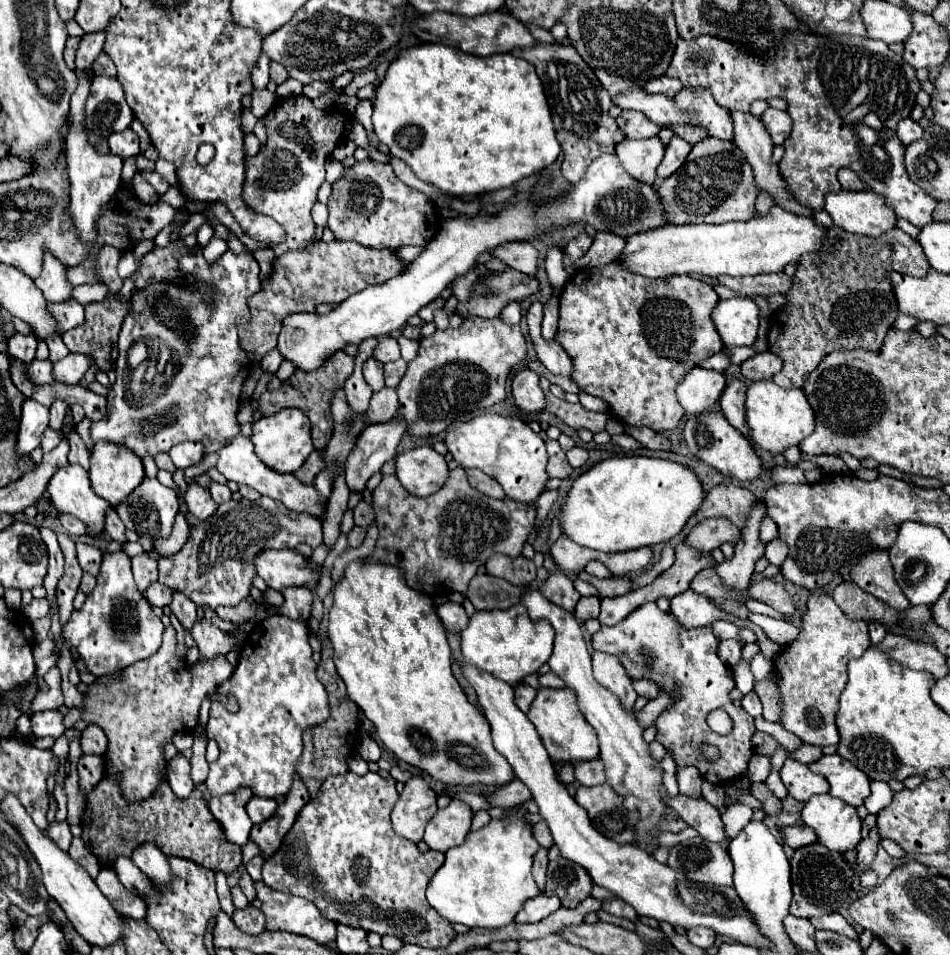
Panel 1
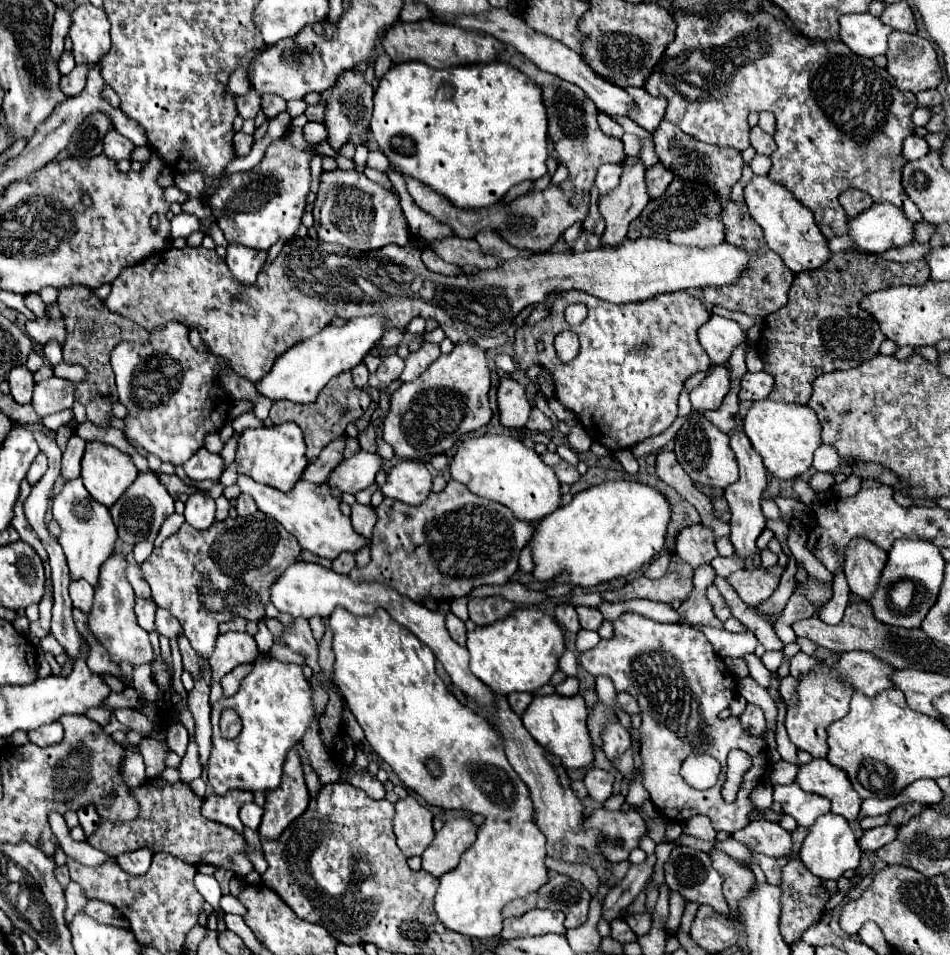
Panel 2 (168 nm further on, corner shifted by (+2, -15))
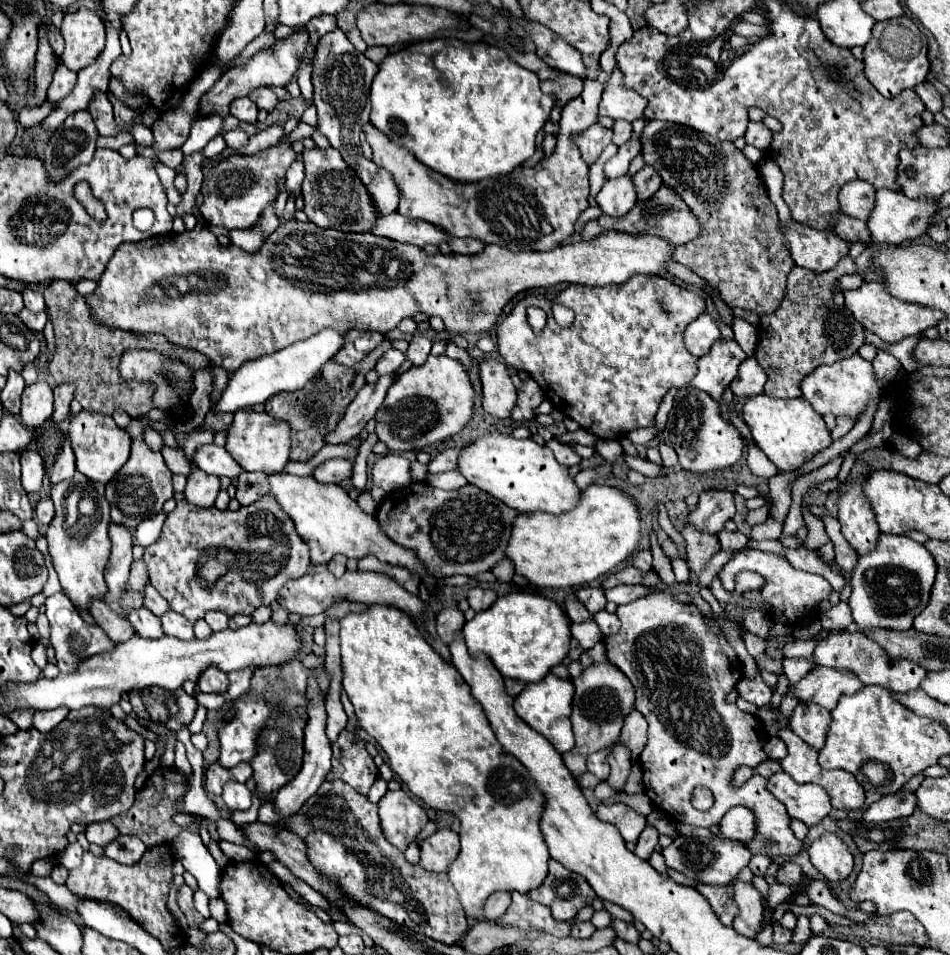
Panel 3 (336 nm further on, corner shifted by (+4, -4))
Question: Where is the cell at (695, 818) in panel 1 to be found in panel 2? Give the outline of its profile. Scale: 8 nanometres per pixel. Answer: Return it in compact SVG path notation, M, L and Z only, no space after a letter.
M718 848L710 850L710 860L714 864L714 870L722 872L724 896L726 896L726 900L730 904L732 916L738 918L738 910L736 910L738 906L736 904L738 904L740 898L744 898L750 892L756 878L754 878L754 874L752 874L752 870L748 866L740 864L738 860L734 860L732 856L728 856L726 852L722 852Z

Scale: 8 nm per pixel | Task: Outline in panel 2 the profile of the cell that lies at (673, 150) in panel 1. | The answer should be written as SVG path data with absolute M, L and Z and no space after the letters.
M654 164L648 168L646 172L646 186L648 186L648 194L652 198L658 198L664 194L664 190L670 186L670 182L674 180L674 172L670 172L664 164Z

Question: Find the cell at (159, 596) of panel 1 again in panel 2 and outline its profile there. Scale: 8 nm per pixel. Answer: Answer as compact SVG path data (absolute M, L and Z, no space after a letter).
M158 608L156 610L156 630L158 630L158 634L162 634L166 638L176 638L182 628L180 628L178 620L170 612Z

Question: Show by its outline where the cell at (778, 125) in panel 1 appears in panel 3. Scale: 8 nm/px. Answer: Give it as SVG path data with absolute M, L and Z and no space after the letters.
M750 121L744 139L746 139L748 145L754 145L754 147L758 147L760 151L766 151L766 149L770 147L772 133L770 133L770 129L768 129L764 123L754 123L754 121Z

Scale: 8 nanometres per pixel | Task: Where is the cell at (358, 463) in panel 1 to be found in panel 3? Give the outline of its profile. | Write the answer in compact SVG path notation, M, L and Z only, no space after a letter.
M330 459L312 471L312 477L320 483L340 483L352 477L352 463L348 459Z

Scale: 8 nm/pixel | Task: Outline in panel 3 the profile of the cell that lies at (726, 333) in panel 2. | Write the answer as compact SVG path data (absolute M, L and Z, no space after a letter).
M708 313L694 319L684 331L684 345L694 357L706 355L716 339L720 339L720 331Z

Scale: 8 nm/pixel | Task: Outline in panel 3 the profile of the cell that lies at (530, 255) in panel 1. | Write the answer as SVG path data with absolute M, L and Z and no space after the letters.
M400 213L378 217L376 225L372 225L370 233L388 237L392 241L416 245L416 247L424 247L428 243L438 245L438 243L450 239L446 233L440 233L438 227L434 227L426 221L420 221L420 219L408 219Z

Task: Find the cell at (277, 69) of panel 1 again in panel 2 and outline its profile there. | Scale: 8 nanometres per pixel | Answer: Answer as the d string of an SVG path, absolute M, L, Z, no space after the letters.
M266 94L266 96L262 96L262 110L268 118L272 118L286 110L286 100L282 100L280 96L274 96L274 94Z

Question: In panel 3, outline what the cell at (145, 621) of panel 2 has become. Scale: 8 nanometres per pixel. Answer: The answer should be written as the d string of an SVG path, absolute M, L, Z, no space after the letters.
M140 607L136 611L132 611L132 615L128 615L130 625L134 627L134 631L140 637L148 637L148 639L160 639L164 635L162 631L162 623L158 617L154 617L148 609Z

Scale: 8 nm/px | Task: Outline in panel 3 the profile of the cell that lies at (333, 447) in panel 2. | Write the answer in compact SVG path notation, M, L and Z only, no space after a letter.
M384 375L374 385L366 383L366 387L356 395L356 399L348 405L344 419L338 423L336 431L326 435L326 443L346 443L356 437L370 419L374 419L378 407L382 405L388 387L396 381L396 375Z

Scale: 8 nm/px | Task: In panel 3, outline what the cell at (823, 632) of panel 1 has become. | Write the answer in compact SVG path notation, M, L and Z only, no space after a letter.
M798 703L790 717L790 729L814 749L822 749L830 723L830 711L812 703Z

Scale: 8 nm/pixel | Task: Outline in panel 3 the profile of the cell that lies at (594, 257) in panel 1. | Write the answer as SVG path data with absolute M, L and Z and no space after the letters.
M628 175L618 179L606 179L604 187L596 195L596 203L604 215L624 217L636 205L636 191Z

